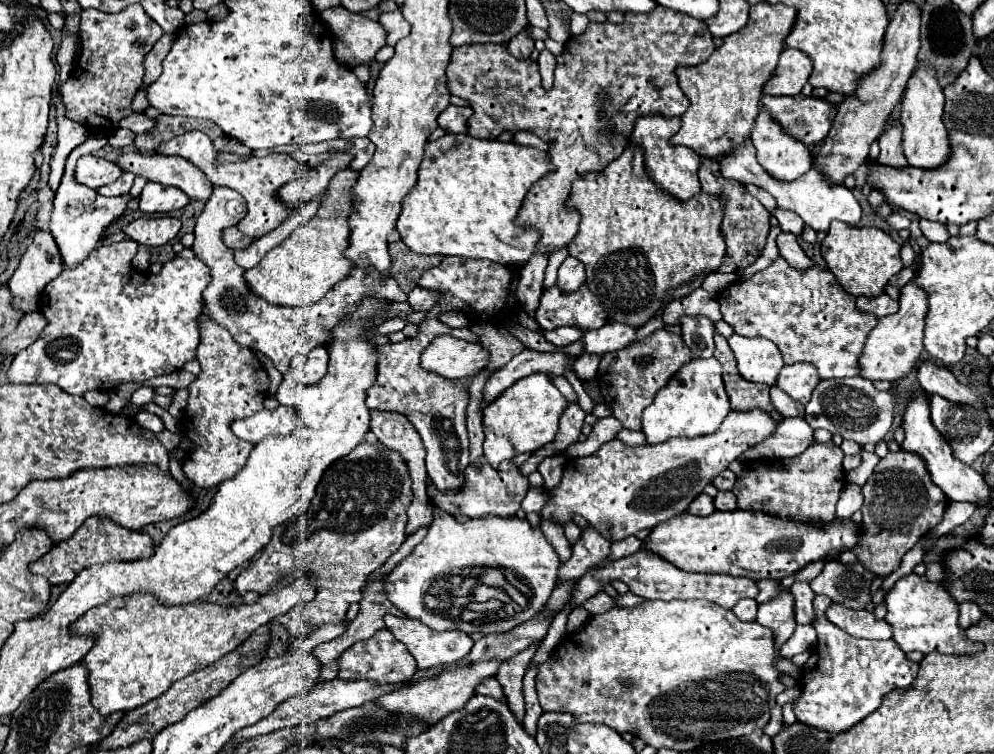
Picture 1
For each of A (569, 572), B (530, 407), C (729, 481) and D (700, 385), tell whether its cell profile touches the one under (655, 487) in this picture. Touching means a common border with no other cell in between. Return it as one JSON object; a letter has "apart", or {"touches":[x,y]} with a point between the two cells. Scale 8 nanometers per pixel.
{"A":{"touches":[600,533]},"B":"apart","C":{"touches":[719,474]},"D":{"touches":[694,436]}}

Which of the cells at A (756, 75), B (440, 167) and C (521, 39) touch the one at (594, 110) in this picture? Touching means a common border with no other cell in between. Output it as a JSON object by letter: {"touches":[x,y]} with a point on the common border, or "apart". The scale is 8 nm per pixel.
{"A":{"touches":[678,82]},"B":{"touches":[525,197]},"C":{"touches":[513,55]}}

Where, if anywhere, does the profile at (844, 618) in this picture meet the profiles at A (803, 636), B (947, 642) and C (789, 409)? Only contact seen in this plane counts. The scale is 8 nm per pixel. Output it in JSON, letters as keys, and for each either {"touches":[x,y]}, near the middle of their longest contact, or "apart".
{"A":"apart","B":{"touches":[889,626]},"C":"apart"}

